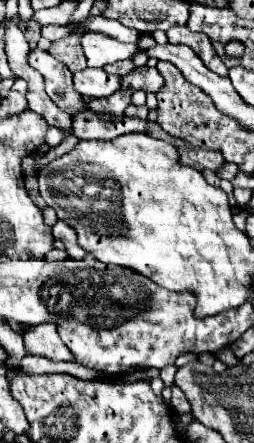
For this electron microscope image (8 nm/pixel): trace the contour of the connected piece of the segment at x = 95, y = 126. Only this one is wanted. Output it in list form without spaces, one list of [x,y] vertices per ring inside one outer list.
[[[86,108],[74,114],[72,130],[80,138],[116,138],[124,132],[136,132],[136,130],[148,132],[148,120],[124,116],[105,123],[90,108]]]

